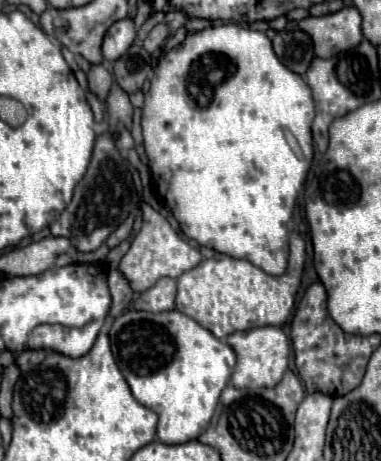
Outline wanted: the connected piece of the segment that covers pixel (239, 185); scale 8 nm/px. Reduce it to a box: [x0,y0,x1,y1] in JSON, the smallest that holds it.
[142,22,314,276]

